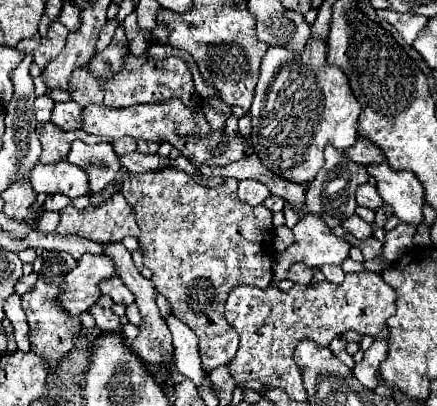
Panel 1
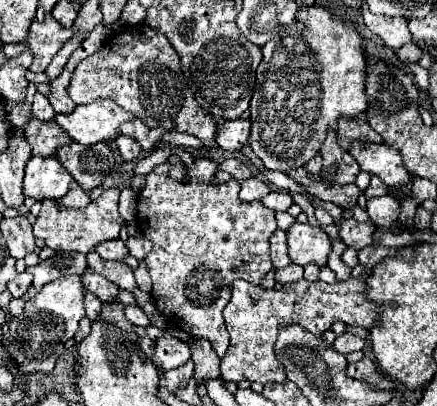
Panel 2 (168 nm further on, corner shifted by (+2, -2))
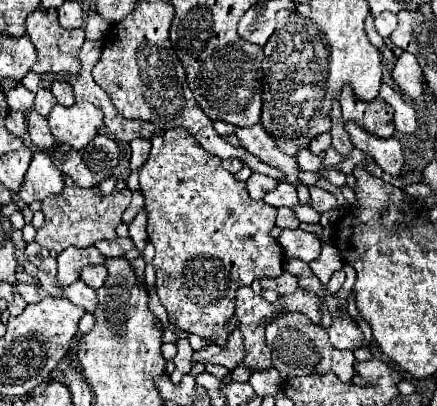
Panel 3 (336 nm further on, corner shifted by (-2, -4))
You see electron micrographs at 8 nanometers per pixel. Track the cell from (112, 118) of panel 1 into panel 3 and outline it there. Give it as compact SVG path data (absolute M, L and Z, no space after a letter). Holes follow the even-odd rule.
M80 102L72 108L56 104L48 116L48 122L58 144L70 144L80 150L98 136L104 126L104 114L90 102Z

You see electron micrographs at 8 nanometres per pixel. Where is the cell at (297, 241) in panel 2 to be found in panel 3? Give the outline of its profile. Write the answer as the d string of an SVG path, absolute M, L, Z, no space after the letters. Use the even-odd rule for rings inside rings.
M300 228L298 230L282 230L278 242L280 242L286 256L300 258L308 264L320 256L322 242L312 232L304 232Z

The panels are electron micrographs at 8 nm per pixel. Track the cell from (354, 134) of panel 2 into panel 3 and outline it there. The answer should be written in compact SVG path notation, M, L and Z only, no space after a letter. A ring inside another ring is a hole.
M344 86L340 94L340 106L344 122L356 122L366 132L378 136L378 138L390 138L394 132L394 120L392 120L392 108L382 100L376 98L372 102L356 100L352 88Z

